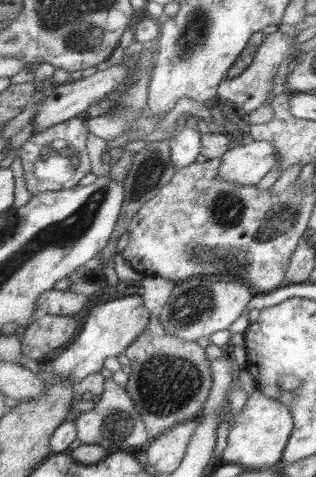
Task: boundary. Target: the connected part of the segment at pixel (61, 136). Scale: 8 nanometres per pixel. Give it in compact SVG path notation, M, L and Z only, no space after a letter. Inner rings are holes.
M70 117L51 128L33 133L19 148L20 164L23 170L25 187L30 195L44 190L66 190L78 184L82 176L90 172L86 154L87 128L76 117Z

